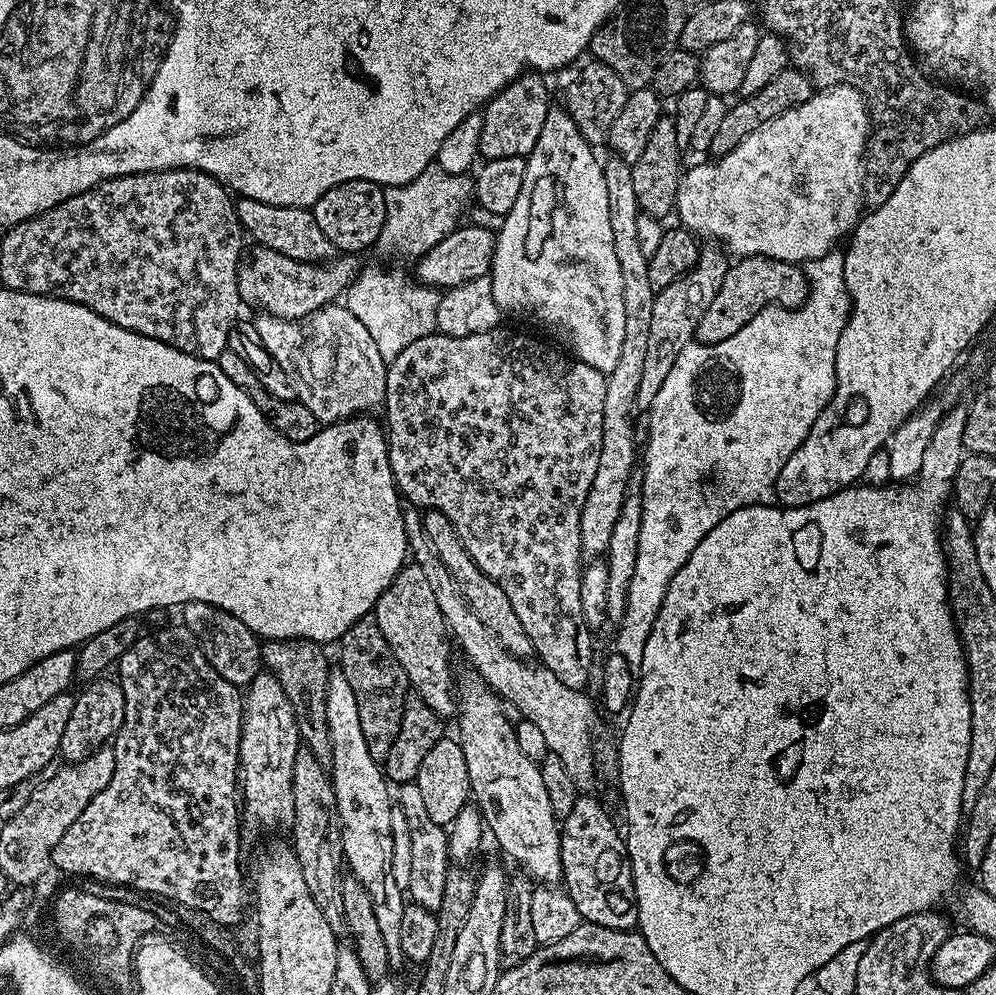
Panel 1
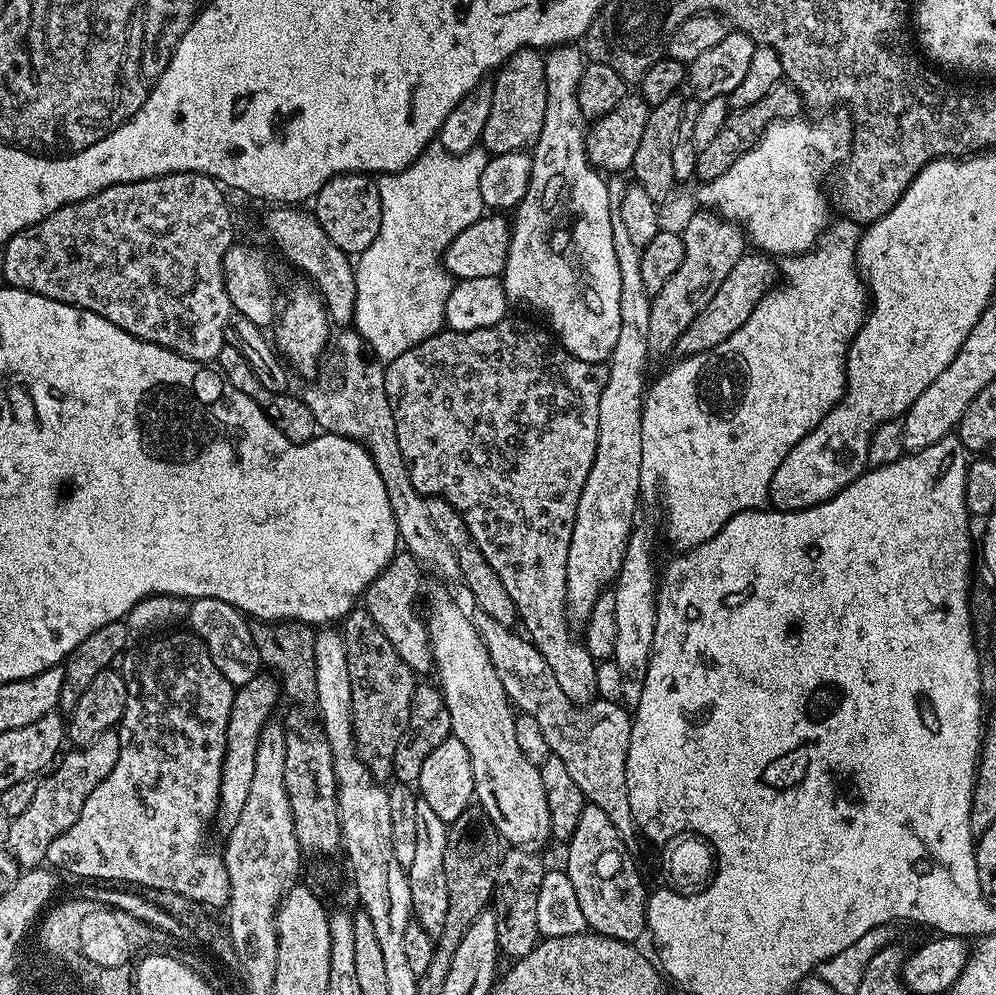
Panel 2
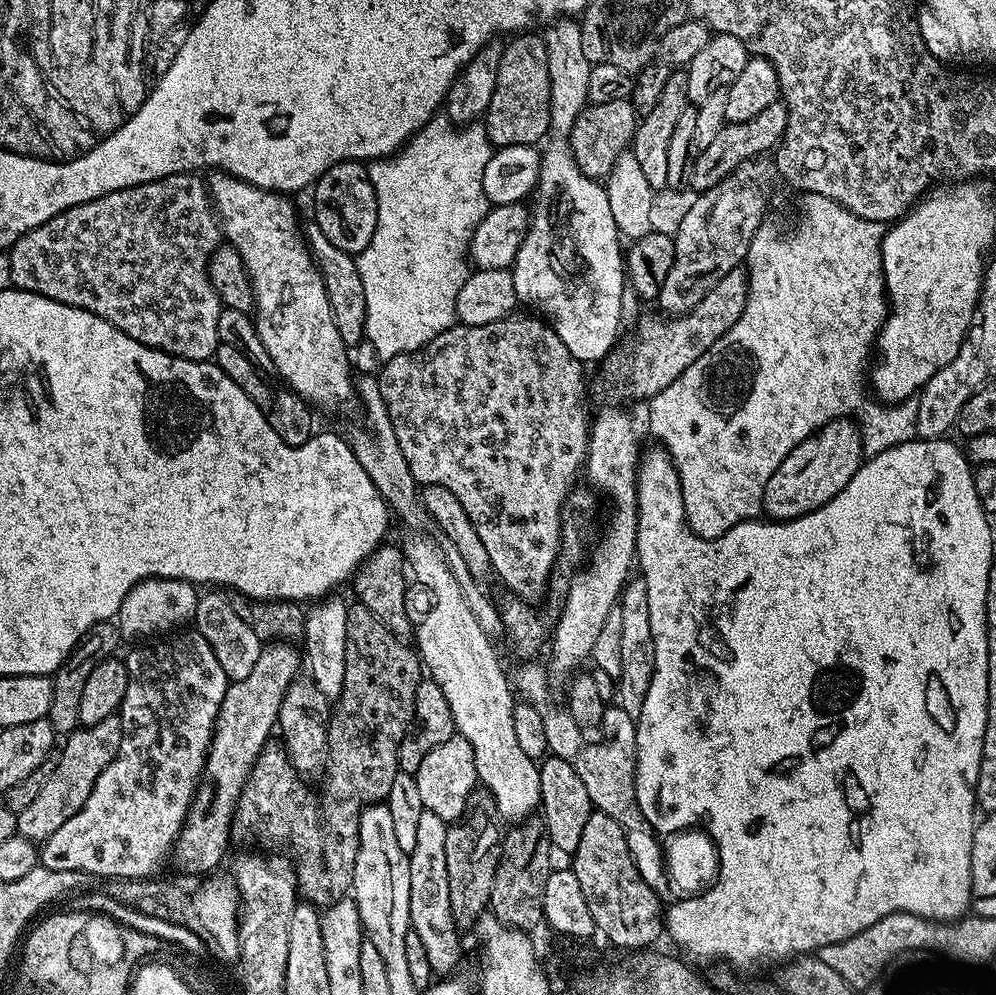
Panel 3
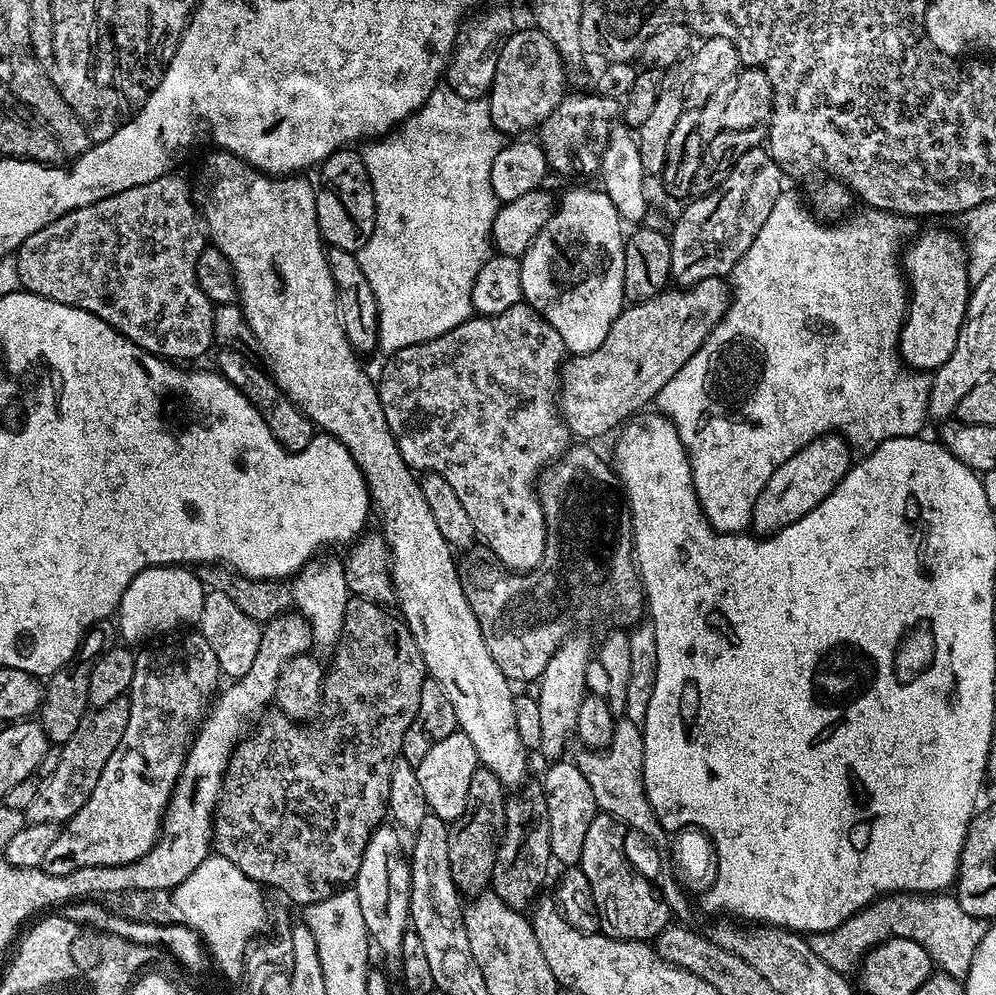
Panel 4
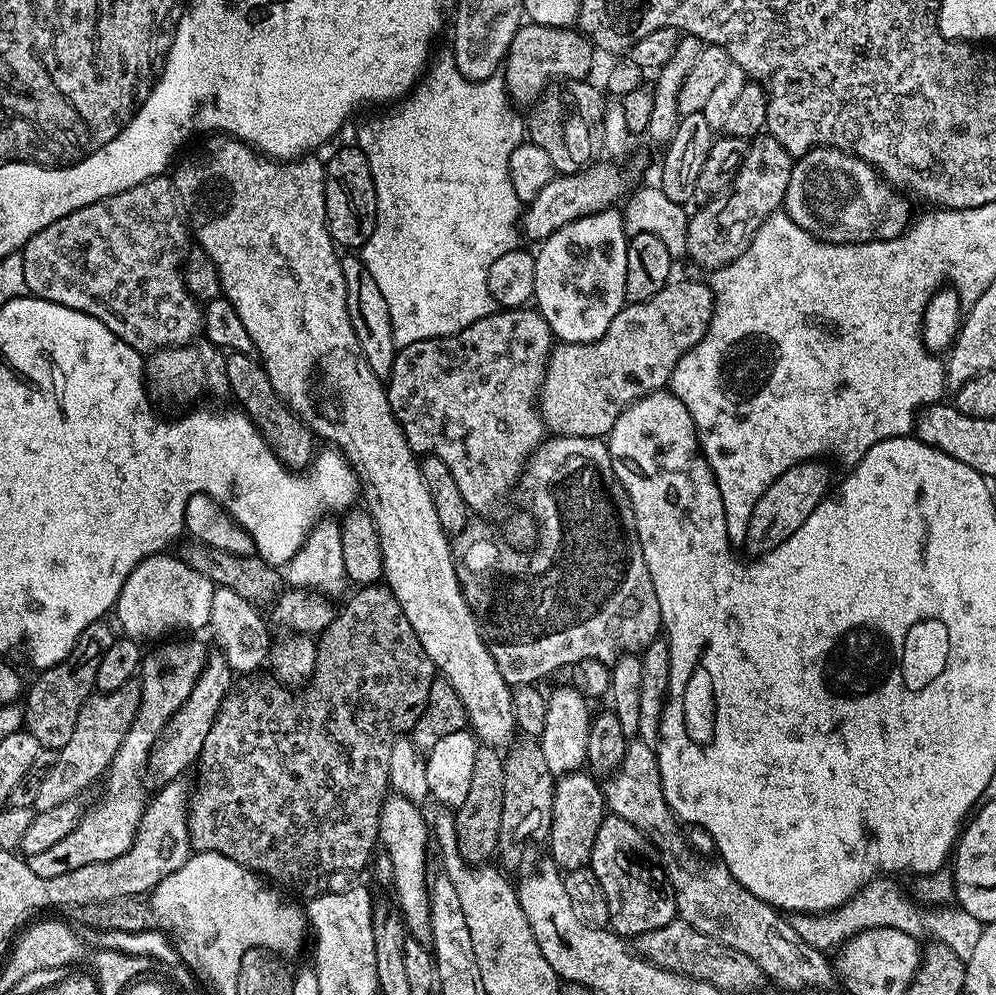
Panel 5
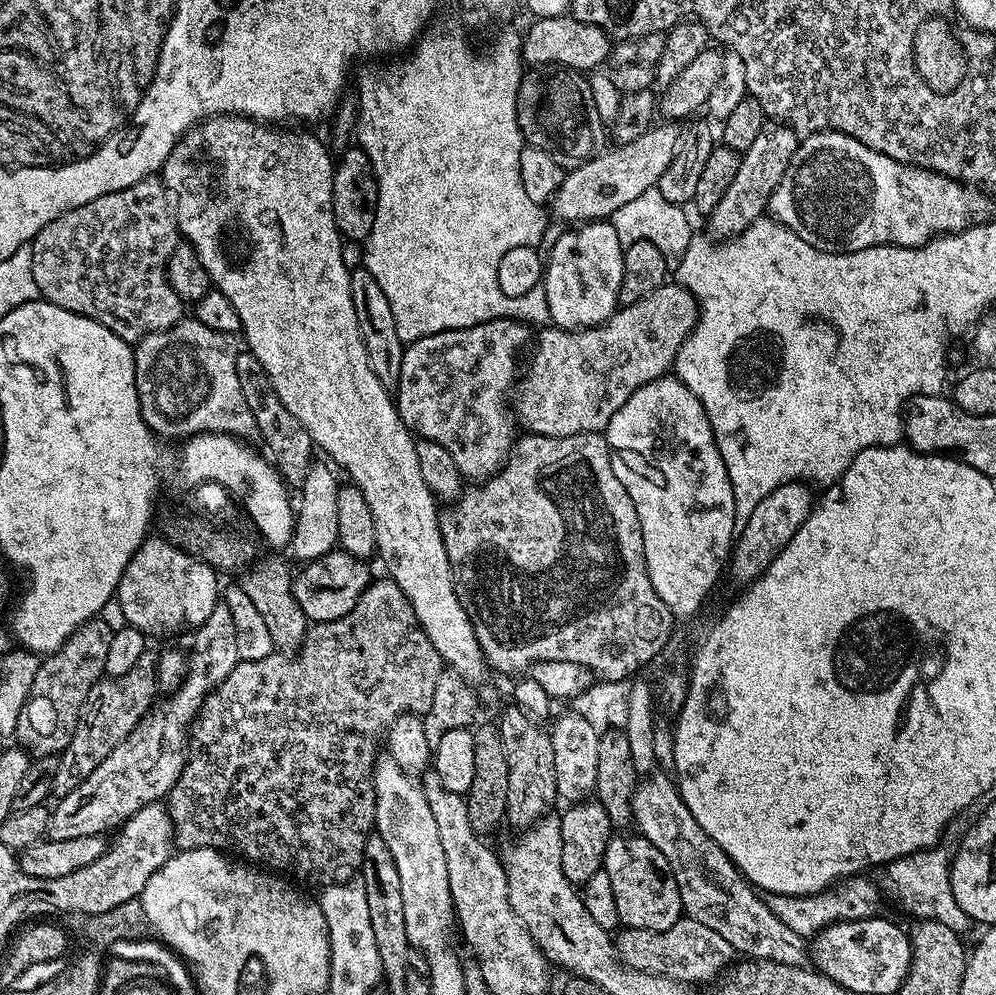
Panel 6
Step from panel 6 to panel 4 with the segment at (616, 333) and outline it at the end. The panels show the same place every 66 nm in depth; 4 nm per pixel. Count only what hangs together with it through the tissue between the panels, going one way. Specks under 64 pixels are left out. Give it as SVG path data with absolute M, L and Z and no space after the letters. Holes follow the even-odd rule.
M723 276L706 278L693 288L672 291L659 292L654 299L641 304L629 303L610 326L610 334L606 334L606 342L602 342L598 350L581 356L573 355L565 363L560 377L560 415L567 422L573 437L581 436L584 439L581 441L596 442L592 440L606 435L611 428L619 429L644 410L639 408L651 405L662 386L666 386L666 382L670 382L670 378L674 378L674 374L678 374L678 370L682 370L682 366L694 358L732 301L729 281Z

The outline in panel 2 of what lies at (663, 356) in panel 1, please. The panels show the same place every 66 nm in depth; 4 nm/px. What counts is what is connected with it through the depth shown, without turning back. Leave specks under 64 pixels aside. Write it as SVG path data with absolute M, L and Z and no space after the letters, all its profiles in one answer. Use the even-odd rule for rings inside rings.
M708 210L697 211L682 233L684 238L684 257L682 266L674 270L670 282L662 286L652 296L650 310L650 346L649 357L664 356L675 349L678 338L706 310L710 298L718 290L718 286L734 270L734 266L746 254L746 233L739 224L725 222L721 217Z

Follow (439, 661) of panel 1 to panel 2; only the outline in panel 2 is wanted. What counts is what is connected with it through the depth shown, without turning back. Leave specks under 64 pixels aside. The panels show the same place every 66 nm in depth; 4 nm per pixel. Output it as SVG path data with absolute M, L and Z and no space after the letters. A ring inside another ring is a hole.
M400 550L393 556L392 561L380 571L378 578L374 578L374 582L370 582L370 586L363 589L362 592L362 606L368 611L370 618L374 618L374 622L378 622L378 630L382 630L382 634L386 634L386 638L390 638L390 646L394 646L394 650L398 650L398 658L402 658L402 662L406 662L406 666L410 666L417 674L431 673L434 668L428 625L422 612L420 616L419 610L416 609L416 599L420 596L420 575L422 575L422 569L419 562L408 552Z

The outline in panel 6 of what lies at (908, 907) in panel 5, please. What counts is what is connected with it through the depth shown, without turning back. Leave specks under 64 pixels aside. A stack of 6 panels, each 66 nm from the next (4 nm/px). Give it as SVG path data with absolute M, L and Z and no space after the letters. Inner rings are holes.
M857 874L839 881L822 892L815 892L812 896L773 896L767 897L768 909L779 920L786 922L794 934L811 938L826 926L837 924L839 920L865 920L877 915L881 911L882 893L875 883L868 881L869 877Z

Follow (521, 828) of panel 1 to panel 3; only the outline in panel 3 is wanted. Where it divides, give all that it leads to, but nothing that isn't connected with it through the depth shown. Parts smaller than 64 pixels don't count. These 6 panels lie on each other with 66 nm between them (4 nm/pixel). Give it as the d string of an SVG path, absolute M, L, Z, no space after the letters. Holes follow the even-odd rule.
M412 534L402 544L411 579L415 583L417 580L432 595L432 605L429 606L428 613L418 620L414 628L415 651L430 679L442 686L442 694L446 694L446 702L450 702L450 714L454 714L457 733L464 736L474 750L476 779L494 798L496 815L504 822L523 822L540 808L540 770L535 763L528 761L525 752L514 739L514 692L510 687L509 673L504 673L504 668L500 665L500 656L492 645L495 643L482 630L482 626L478 626L474 614L470 614L470 606L466 606L462 590L454 574L450 574L450 566L442 554L440 544L424 535L428 534Z

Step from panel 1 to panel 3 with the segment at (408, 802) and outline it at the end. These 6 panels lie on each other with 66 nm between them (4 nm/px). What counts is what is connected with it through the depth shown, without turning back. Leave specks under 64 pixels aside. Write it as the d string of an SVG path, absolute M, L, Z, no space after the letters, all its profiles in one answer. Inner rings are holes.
M423 812L418 818L418 839L414 850L408 853L410 862L410 922L411 931L422 938L422 946L430 958L433 973L448 978L460 964L461 929L450 914L450 881L446 879L446 834L449 821L433 812Z

